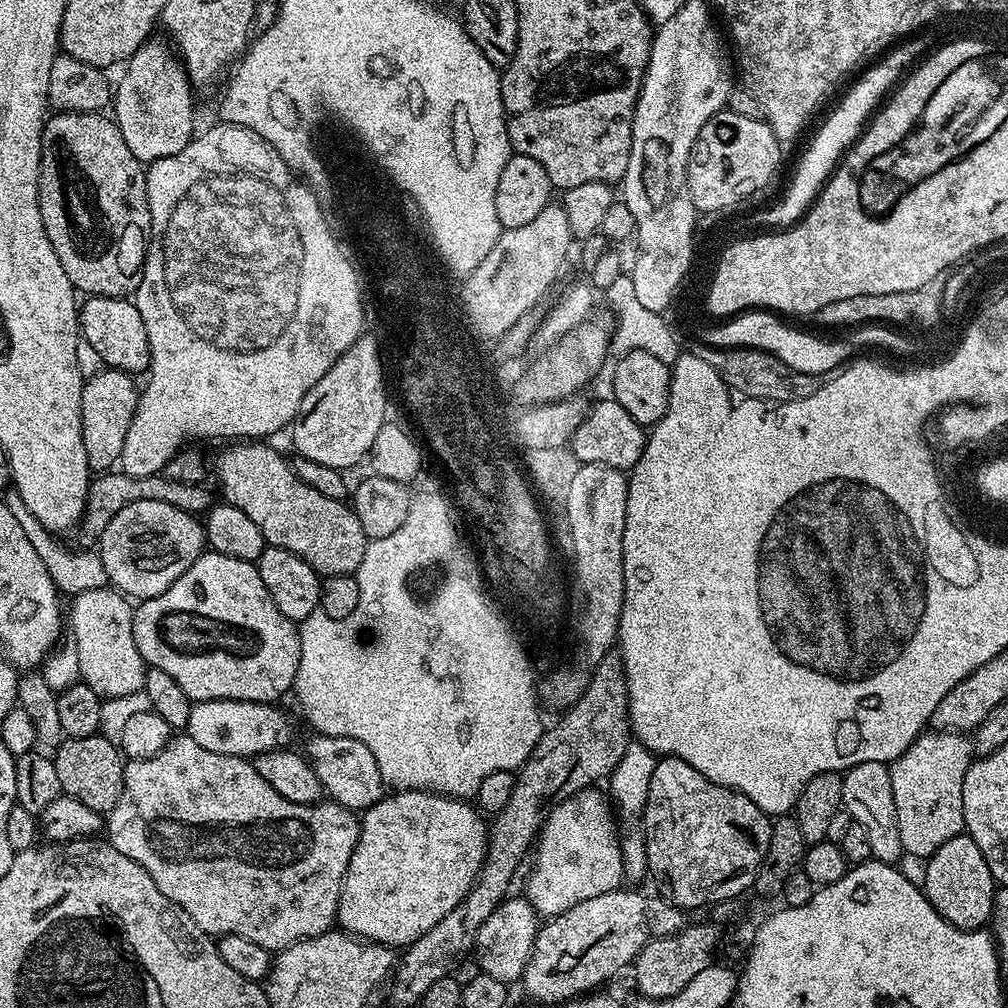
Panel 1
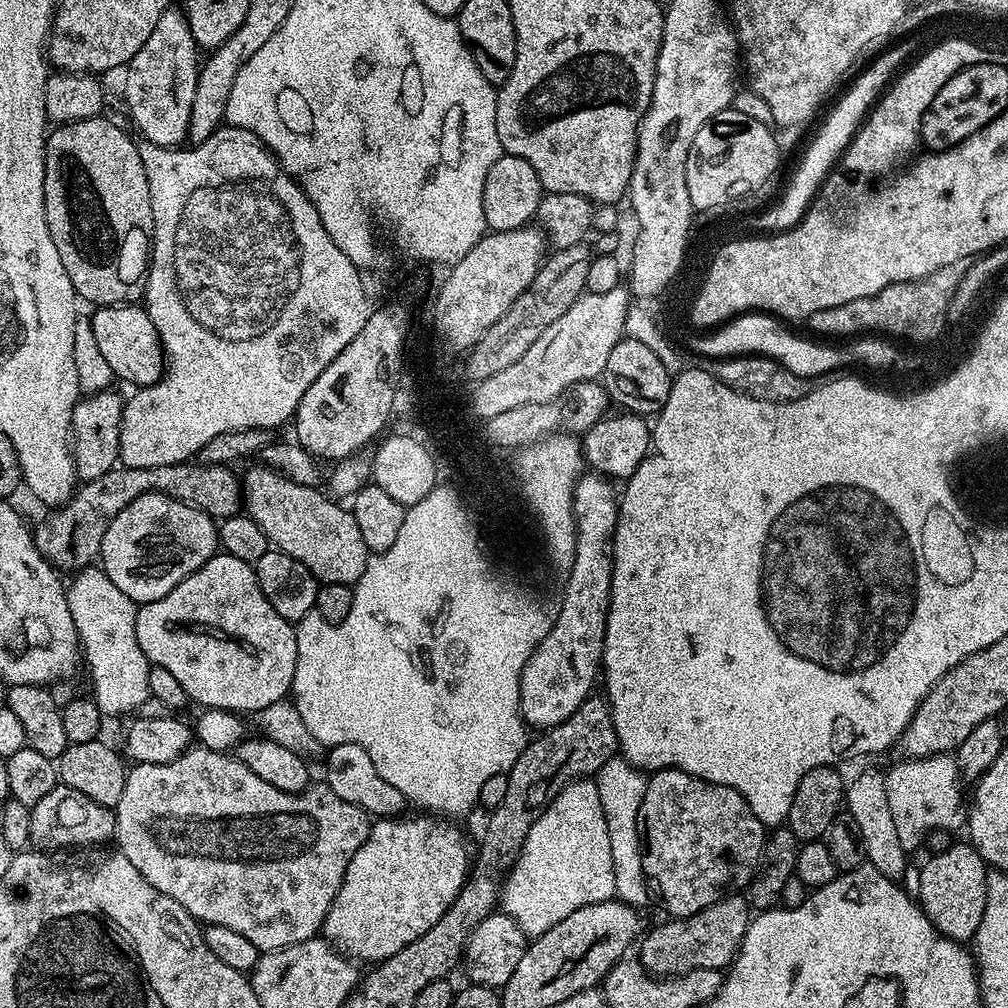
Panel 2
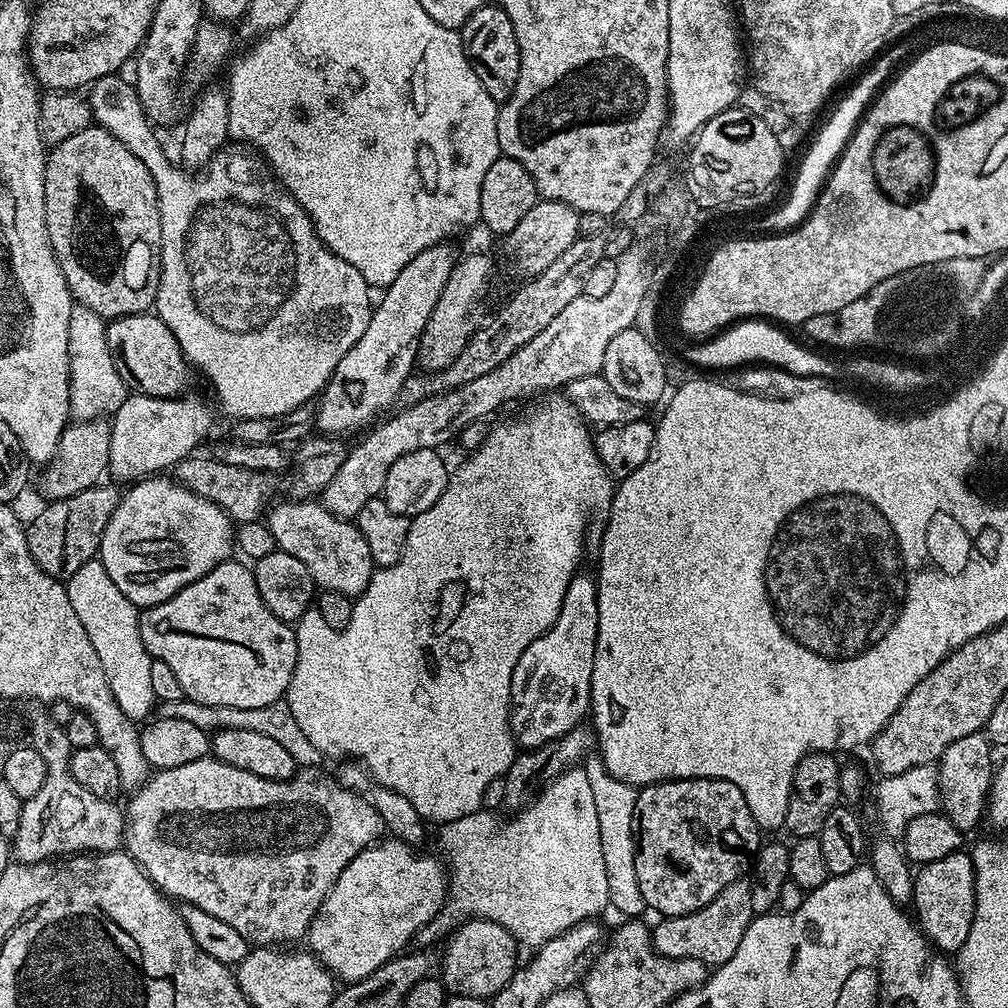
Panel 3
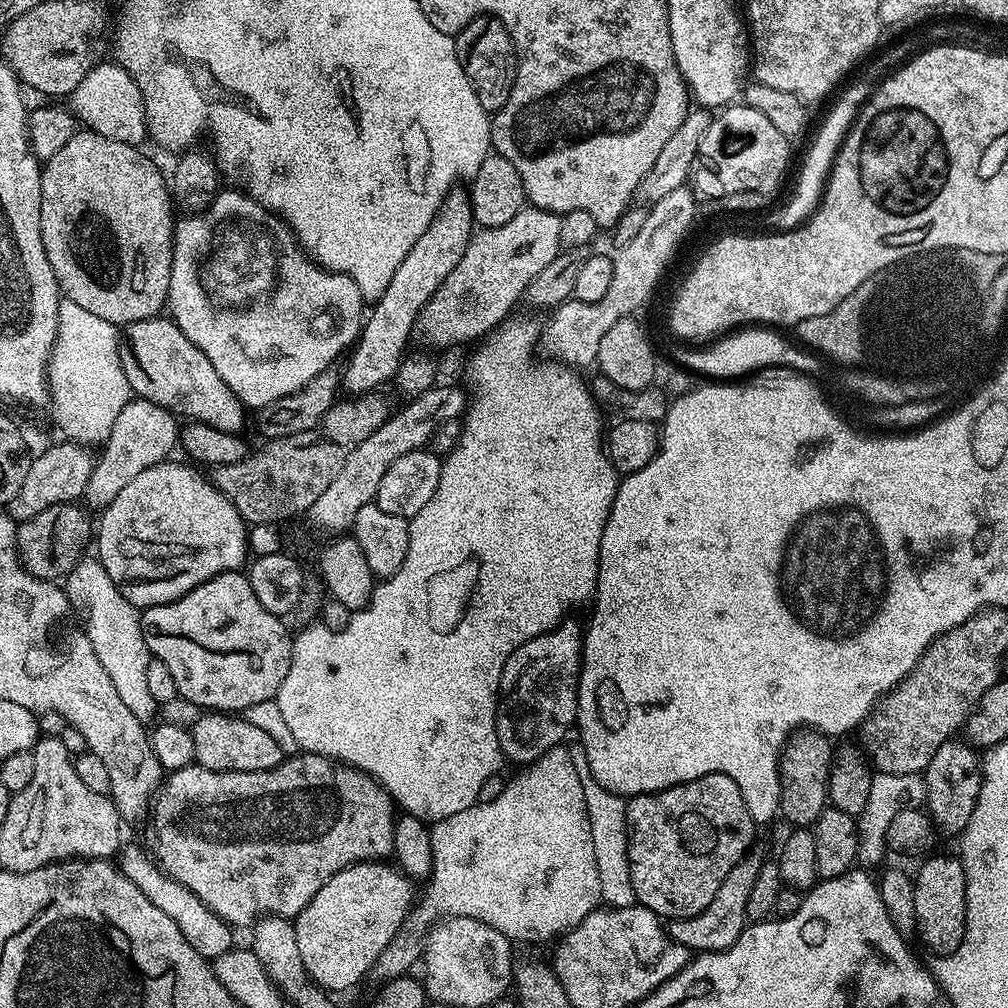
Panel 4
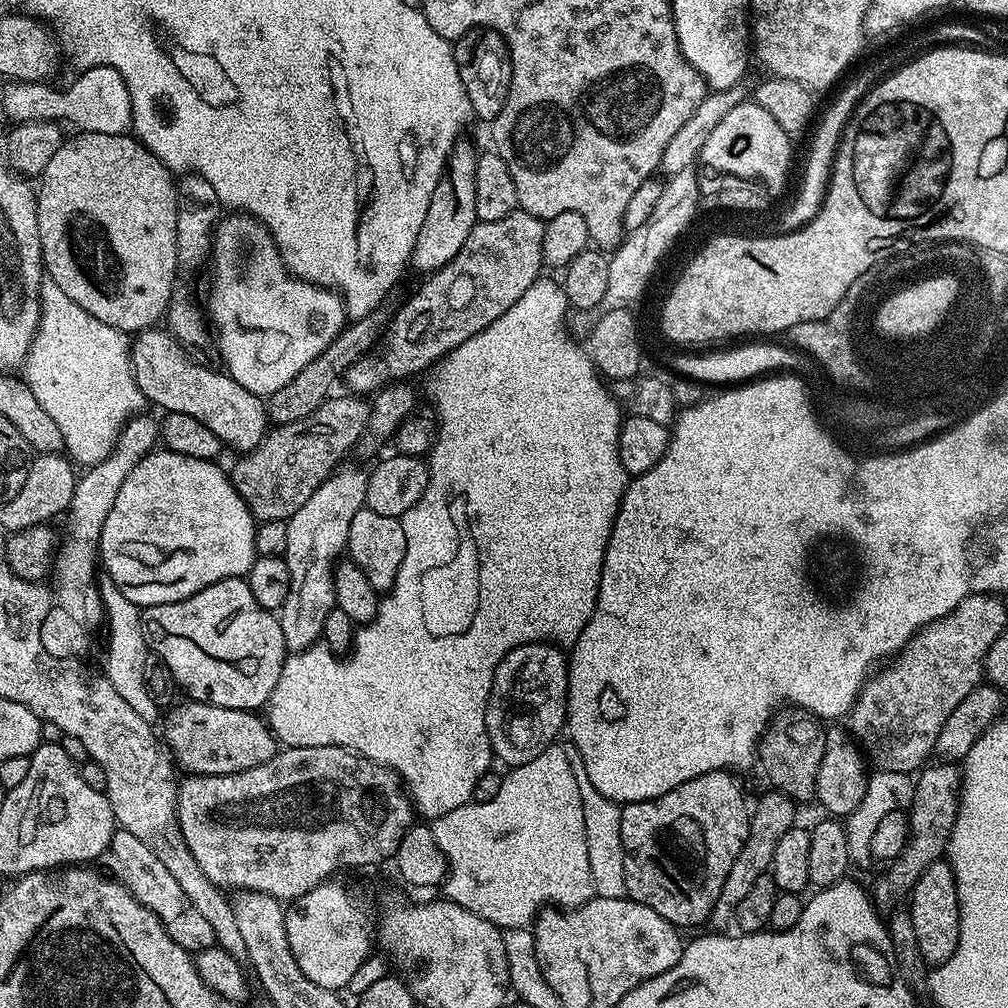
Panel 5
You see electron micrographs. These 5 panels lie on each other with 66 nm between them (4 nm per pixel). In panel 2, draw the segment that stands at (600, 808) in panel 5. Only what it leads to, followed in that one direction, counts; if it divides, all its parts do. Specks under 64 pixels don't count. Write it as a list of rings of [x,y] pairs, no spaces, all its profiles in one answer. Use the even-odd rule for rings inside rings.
[[[615,756],[600,767],[594,779],[602,801],[603,814],[606,815],[611,854],[614,856],[615,897],[632,908],[641,909],[642,905],[650,900],[650,889],[642,870],[640,828],[637,826],[637,818],[646,794],[648,776],[622,756]]]

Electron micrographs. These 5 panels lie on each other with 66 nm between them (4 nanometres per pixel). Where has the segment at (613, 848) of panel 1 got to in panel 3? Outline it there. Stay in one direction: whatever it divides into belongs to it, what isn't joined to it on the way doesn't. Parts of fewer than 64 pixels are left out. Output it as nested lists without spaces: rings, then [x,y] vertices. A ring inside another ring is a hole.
[[[573,766],[569,768],[568,771],[551,777],[551,779],[541,787],[535,799],[527,806],[521,807],[517,812],[520,813],[518,813],[513,820],[499,820],[499,818],[496,817],[497,813],[495,811],[477,810],[466,814],[466,818],[458,818],[454,822],[443,825],[443,827],[439,829],[440,848],[444,851],[442,860],[446,865],[446,899],[444,904],[440,907],[440,912],[437,913],[430,922],[426,922],[424,928],[416,933],[414,940],[417,945],[428,946],[424,944],[432,944],[435,940],[440,939],[444,935],[444,937],[447,937],[457,925],[465,920],[471,919],[498,922],[498,926],[502,926],[518,942],[524,942],[524,940],[543,942],[552,940],[555,936],[561,936],[564,932],[569,932],[575,924],[582,924],[589,918],[596,918],[596,915],[598,915],[603,908],[607,909],[609,907],[606,865],[605,859],[602,856],[597,809],[596,806],[594,806],[593,791],[590,790],[590,783],[584,767]],[[576,880],[580,880],[580,892],[564,892],[564,888],[568,888],[568,884],[576,884]]]

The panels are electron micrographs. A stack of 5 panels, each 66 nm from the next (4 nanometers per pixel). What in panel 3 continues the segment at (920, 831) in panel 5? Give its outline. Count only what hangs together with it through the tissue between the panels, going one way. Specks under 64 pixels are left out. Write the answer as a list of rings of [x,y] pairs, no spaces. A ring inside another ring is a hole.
[[[983,731],[974,734],[966,734],[966,738],[958,738],[958,742],[950,742],[946,750],[938,761],[938,771],[936,777],[940,783],[940,808],[948,817],[950,822],[963,834],[968,834],[971,828],[976,828],[986,816],[986,805],[988,802],[988,792],[992,788],[992,774],[994,771],[994,760],[992,764],[992,752],[994,745]]]

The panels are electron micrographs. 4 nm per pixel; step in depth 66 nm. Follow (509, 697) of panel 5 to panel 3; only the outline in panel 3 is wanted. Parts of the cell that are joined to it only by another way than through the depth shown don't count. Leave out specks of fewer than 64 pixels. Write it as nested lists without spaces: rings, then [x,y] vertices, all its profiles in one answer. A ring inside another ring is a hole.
[[[577,574],[570,582],[554,626],[546,634],[534,638],[534,642],[522,650],[522,658],[518,658],[512,671],[512,685],[508,691],[512,697],[512,704],[508,708],[508,725],[521,749],[541,748],[543,744],[566,735],[583,721],[580,720],[583,716],[585,719],[589,715],[592,702],[590,678],[594,670],[594,646],[598,638],[598,598],[595,579],[591,575],[584,575]]]

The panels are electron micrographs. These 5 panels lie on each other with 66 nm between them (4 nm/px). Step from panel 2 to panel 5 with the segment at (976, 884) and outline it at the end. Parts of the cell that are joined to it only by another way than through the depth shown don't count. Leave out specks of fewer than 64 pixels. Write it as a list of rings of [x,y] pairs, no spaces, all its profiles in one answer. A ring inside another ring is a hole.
[[[941,858],[924,871],[922,878],[913,886],[910,893],[910,911],[914,922],[914,935],[918,937],[918,950],[924,963],[929,966],[945,964],[958,946],[960,933],[960,903],[954,870],[947,859]]]

